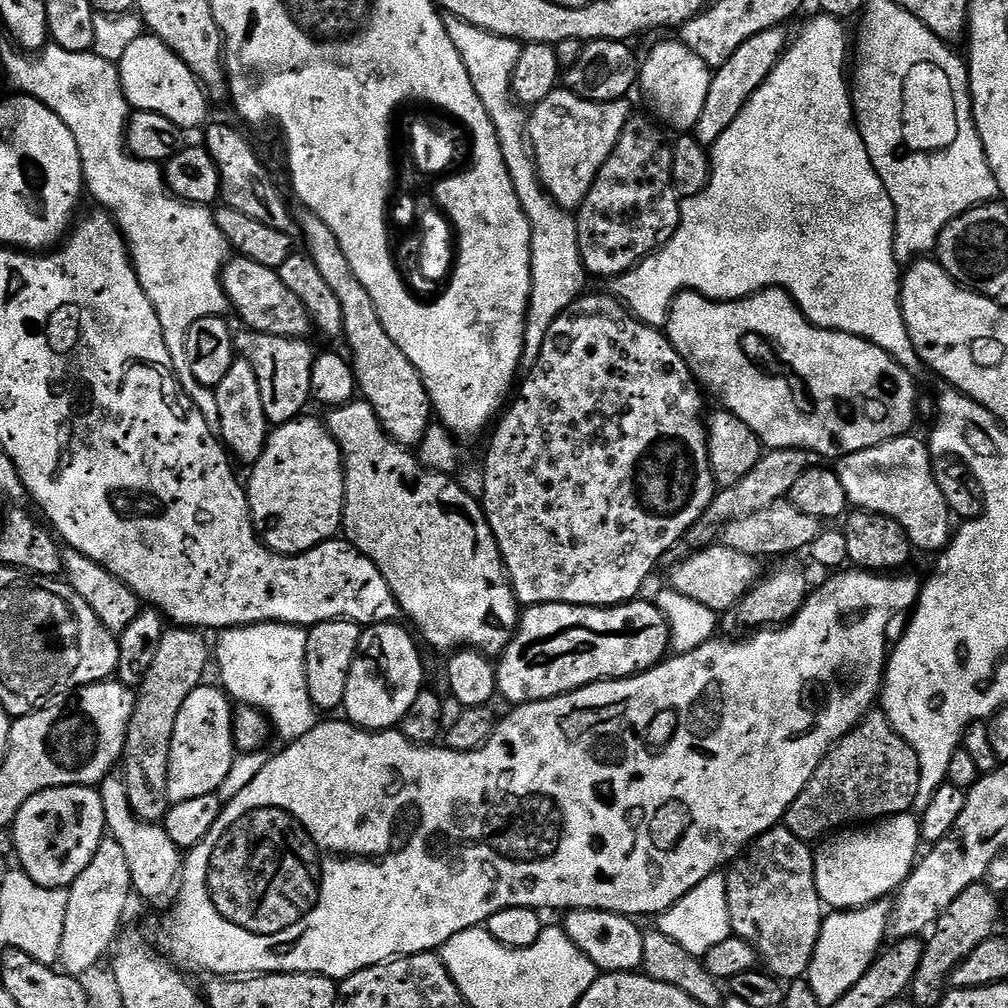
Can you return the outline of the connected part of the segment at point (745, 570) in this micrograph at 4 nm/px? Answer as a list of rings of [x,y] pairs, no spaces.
[[[722,542],[688,555],[692,556],[673,566],[670,587],[686,598],[694,598],[694,602],[702,602],[702,606],[710,606],[717,614],[731,610],[762,575],[761,561],[757,557],[738,554],[738,550],[730,550]]]

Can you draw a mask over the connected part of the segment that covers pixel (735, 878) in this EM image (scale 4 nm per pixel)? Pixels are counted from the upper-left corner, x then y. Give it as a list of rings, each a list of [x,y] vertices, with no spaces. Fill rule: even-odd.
[[[777,826],[753,840],[732,861],[726,875],[726,898],[734,935],[754,949],[759,963],[765,964],[763,967],[779,981],[791,982],[801,979],[814,958],[814,946],[818,946],[818,934],[826,915],[826,908],[816,885],[816,857],[813,849],[789,828]]]

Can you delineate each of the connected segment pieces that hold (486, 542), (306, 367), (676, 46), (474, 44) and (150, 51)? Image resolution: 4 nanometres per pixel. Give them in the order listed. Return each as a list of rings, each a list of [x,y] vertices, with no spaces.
[[[363,402],[344,404],[340,408],[331,409],[327,415],[328,432],[338,442],[340,454],[344,457],[344,522],[342,532],[348,543],[354,545],[363,556],[370,558],[370,562],[374,562],[374,566],[378,566],[382,578],[386,578],[386,586],[390,586],[390,590],[398,602],[401,613],[412,619],[413,625],[411,624],[411,627],[415,629],[418,636],[418,631],[420,631],[421,637],[419,636],[419,639],[421,641],[424,639],[430,647],[437,648],[438,651],[444,652],[443,654],[451,654],[465,648],[474,648],[489,658],[499,657],[505,646],[512,641],[516,627],[520,625],[522,608],[516,599],[515,590],[512,589],[512,579],[508,577],[508,571],[504,569],[504,559],[500,553],[500,547],[490,530],[488,515],[484,513],[481,501],[477,497],[475,500],[470,493],[464,492],[463,486],[455,484],[455,479],[451,475],[432,472],[425,468],[409,449],[394,443],[385,434],[383,426],[378,422],[378,418],[369,404]]]
[[[261,332],[248,334],[244,340],[243,359],[254,366],[258,374],[258,390],[262,390],[262,410],[266,410],[269,425],[279,426],[297,419],[312,400],[312,363],[317,353],[312,352],[308,340],[287,340],[281,336],[267,336]]]
[[[674,40],[674,42],[662,42],[656,45],[651,50],[648,58],[643,59],[638,88],[639,91],[642,90],[642,96],[653,113],[650,114],[659,123],[662,123],[667,129],[674,128],[675,133],[686,134],[696,127],[699,115],[702,114],[702,109],[706,104],[707,91],[710,88],[711,81],[712,69],[709,65],[685,46],[683,41]]]
[[[450,15],[444,16],[444,25],[446,34],[450,34],[450,42],[454,42],[458,54],[462,54],[462,62],[474,82],[474,90],[478,90],[478,98],[482,98],[482,106],[486,106],[486,114],[490,114],[490,122],[494,122],[494,130],[498,134],[498,142],[502,146],[502,158],[506,162],[506,170],[510,174],[510,182],[514,182],[518,202],[522,202],[522,210],[532,227],[532,293],[528,303],[528,321],[524,335],[524,359],[522,361],[523,367],[530,369],[534,366],[534,362],[538,362],[538,354],[542,354],[542,342],[546,342],[546,334],[550,334],[550,326],[554,326],[558,317],[574,301],[580,299],[585,291],[586,273],[578,246],[578,226],[575,215],[569,209],[561,208],[552,199],[552,195],[544,189],[544,184],[536,169],[536,157],[533,156],[528,143],[528,116],[525,109],[518,106],[512,95],[512,75],[515,67],[518,66],[521,44],[517,40],[504,40],[501,36],[491,36],[489,32],[483,32],[470,26],[470,22],[462,22]]]
[[[142,34],[122,54],[119,65],[120,81],[129,109],[137,112],[162,114],[174,122],[174,126],[191,130],[203,129],[209,123],[208,104],[210,96],[199,78],[192,73],[190,66],[166,46],[157,36]]]

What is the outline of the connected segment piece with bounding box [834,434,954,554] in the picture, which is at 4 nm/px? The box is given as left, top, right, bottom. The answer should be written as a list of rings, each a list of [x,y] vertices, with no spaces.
[[[916,434],[899,436],[873,448],[841,456],[837,464],[840,465],[835,465],[834,470],[853,509],[894,518],[906,530],[913,549],[939,554],[951,544],[954,517],[948,509],[946,494],[938,487],[929,445],[925,441],[923,444]]]

